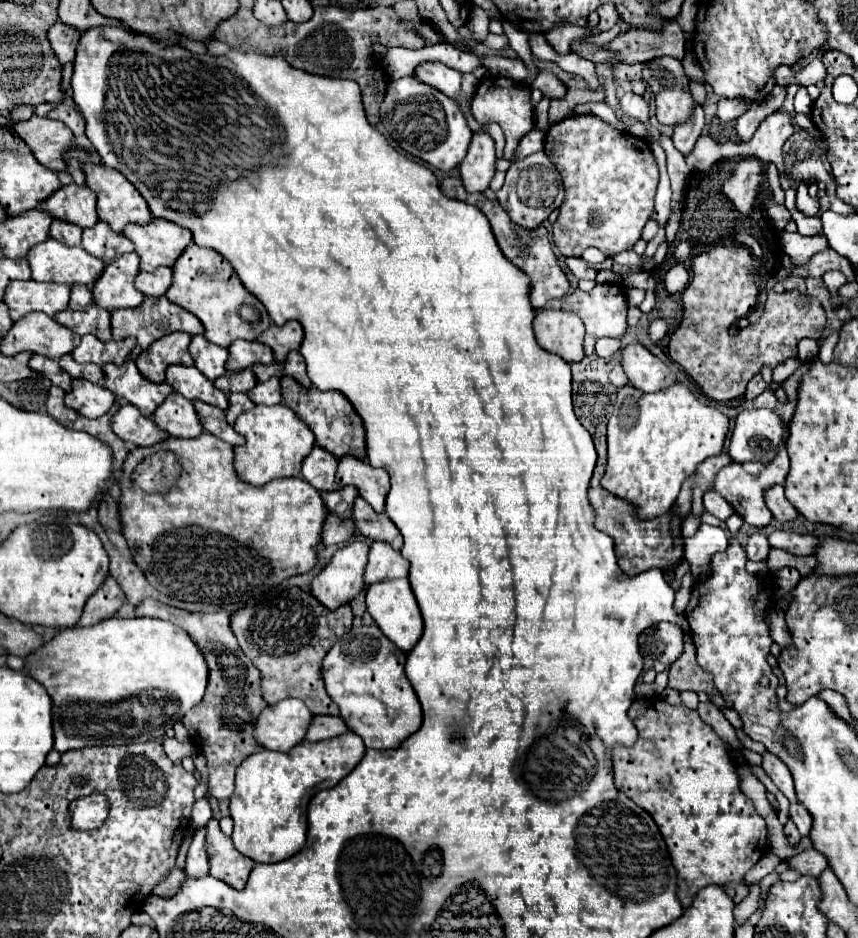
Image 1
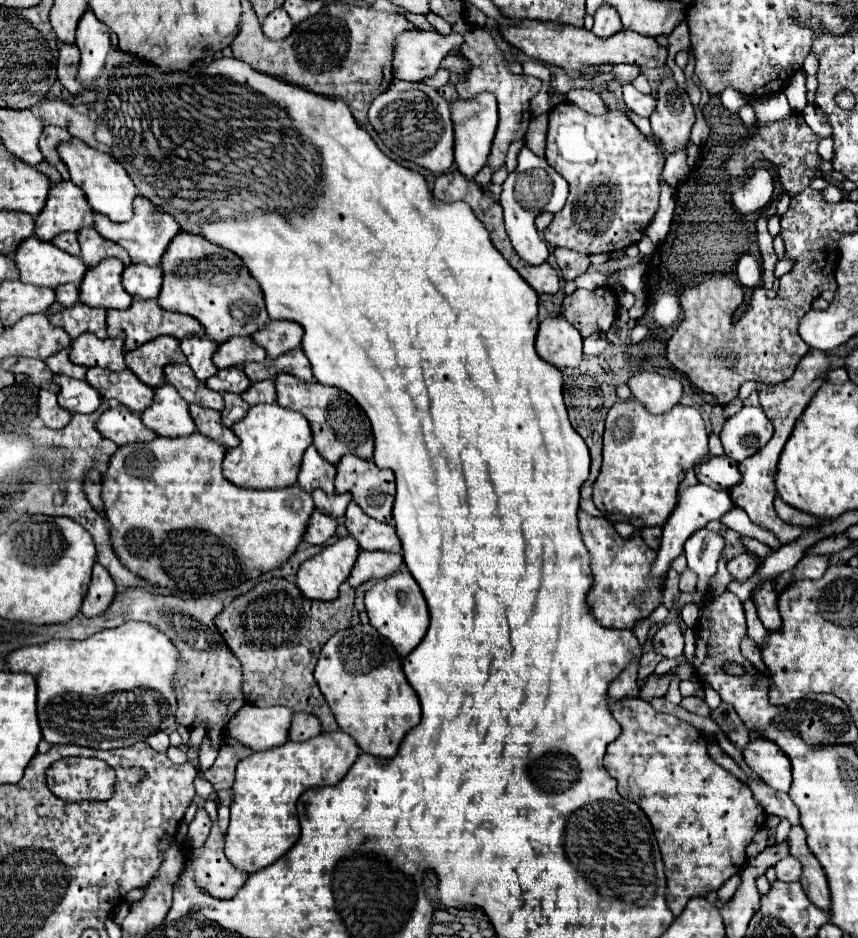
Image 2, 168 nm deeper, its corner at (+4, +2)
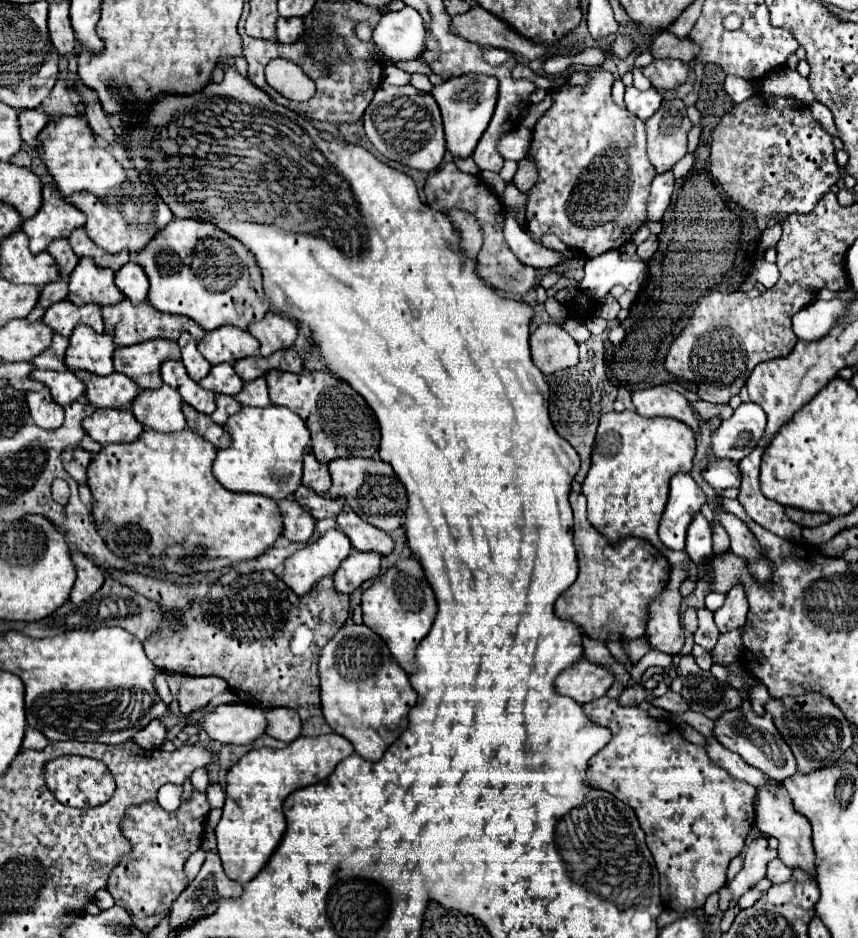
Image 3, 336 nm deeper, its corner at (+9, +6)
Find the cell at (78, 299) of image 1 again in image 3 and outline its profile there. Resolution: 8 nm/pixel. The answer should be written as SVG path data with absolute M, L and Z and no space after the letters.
M56 280L52 284L46 284L40 292L40 300L38 304L42 308L48 308L50 304L54 302L60 302L60 300L66 300L68 298L68 282L66 280Z

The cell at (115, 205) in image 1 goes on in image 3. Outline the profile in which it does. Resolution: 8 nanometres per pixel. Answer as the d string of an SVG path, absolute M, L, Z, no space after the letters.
M62 116L50 120L48 126L40 132L38 140L40 158L48 166L48 172L54 176L60 194L66 198L76 192L90 192L100 200L106 200L110 190L114 190L126 180L126 170L118 164L118 160L96 144L86 118Z

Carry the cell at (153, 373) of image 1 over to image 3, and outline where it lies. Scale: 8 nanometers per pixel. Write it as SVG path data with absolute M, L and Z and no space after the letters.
M156 338L126 348L116 348L114 370L132 378L140 388L162 386L160 364L164 360L180 360L180 348L172 340Z

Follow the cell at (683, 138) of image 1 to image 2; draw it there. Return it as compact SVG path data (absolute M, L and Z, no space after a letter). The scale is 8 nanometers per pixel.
M679 150L679 152L667 156L667 162L665 162L661 178L671 188L677 188L683 182L683 178L689 174L689 168L687 168L685 160L687 160L687 152L685 150Z

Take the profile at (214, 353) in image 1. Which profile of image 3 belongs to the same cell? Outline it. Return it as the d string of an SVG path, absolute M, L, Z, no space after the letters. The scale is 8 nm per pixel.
M188 340L188 342L180 348L180 352L182 352L182 362L184 362L188 374L190 374L196 382L200 382L200 380L210 372L212 364L198 352L194 340Z

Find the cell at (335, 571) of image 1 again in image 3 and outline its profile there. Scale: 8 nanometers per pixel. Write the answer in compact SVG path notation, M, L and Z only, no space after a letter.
M328 530L316 542L294 552L284 562L284 582L298 596L310 592L320 578L334 576L352 550L350 540L340 530Z

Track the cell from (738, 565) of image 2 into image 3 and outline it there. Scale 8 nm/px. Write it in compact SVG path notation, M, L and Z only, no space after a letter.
M734 584L726 594L726 602L720 610L714 612L714 620L720 632L730 632L742 628L748 616L748 600L742 584Z

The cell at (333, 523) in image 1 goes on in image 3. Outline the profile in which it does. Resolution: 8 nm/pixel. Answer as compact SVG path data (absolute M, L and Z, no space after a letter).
M280 500L280 510L284 514L284 536L290 542L308 542L314 534L314 516L310 516L296 500Z

